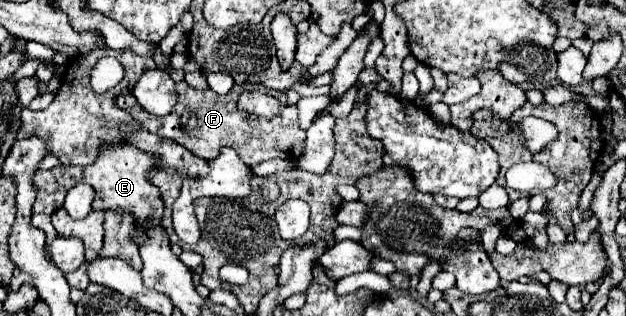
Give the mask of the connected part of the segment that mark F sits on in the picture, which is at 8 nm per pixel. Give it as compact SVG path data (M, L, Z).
M182 80L176 84L178 102L174 106L174 110L166 116L152 116L152 114L144 112L136 104L136 98L132 94L120 94L116 98L116 104L118 104L118 108L130 112L132 118L144 130L158 134L162 138L174 140L176 144L188 148L194 156L204 158L204 160L212 160L212 156L218 154L220 146L232 146L238 152L240 160L244 160L248 166L254 166L258 162L272 160L272 158L284 158L284 160L298 158L302 154L302 144L306 140L306 134L298 126L296 106L284 106L280 110L280 114L276 114L274 118L260 118L260 116L248 114L244 110L238 110L236 104L238 104L240 90L244 90L244 88L236 84L236 88L230 94L218 96L212 90L196 92L192 86L188 86Z

